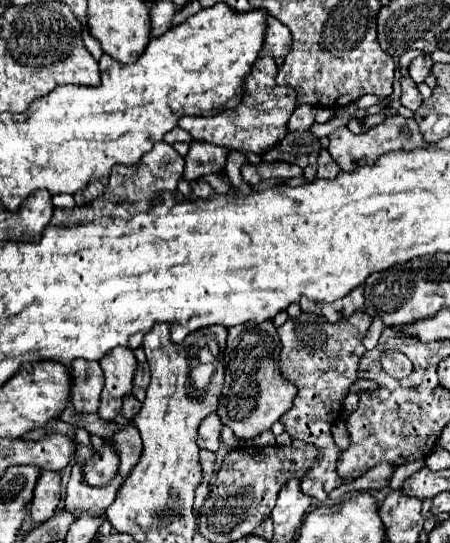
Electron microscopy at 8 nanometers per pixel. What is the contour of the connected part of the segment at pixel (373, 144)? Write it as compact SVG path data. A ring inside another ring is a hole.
M399 114L389 116L383 124L377 124L377 126L369 128L363 134L353 134L351 130L341 128L341 130L329 134L329 140L331 140L331 144L329 144L327 150L329 150L329 154L333 156L333 160L339 164L339 168L343 172L353 172L353 170L357 170L361 166L373 164L381 154L387 154L387 152L395 152L395 150L407 150L409 152L409 150L417 150L417 148L429 146L429 142L425 142L421 138L421 130L417 130L415 118L403 118ZM401 126L407 126L411 130L411 136L409 138L405 138L405 136L399 134L399 128Z

